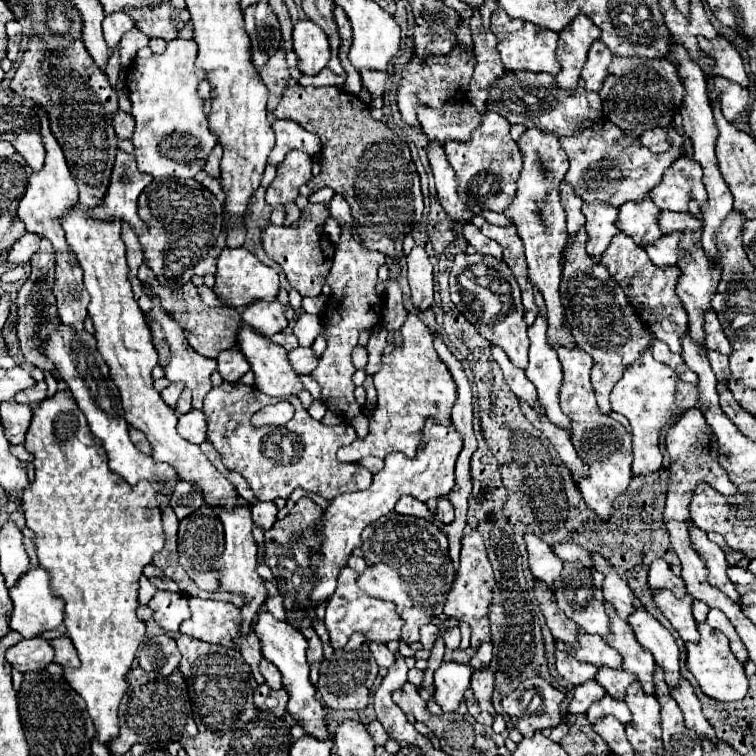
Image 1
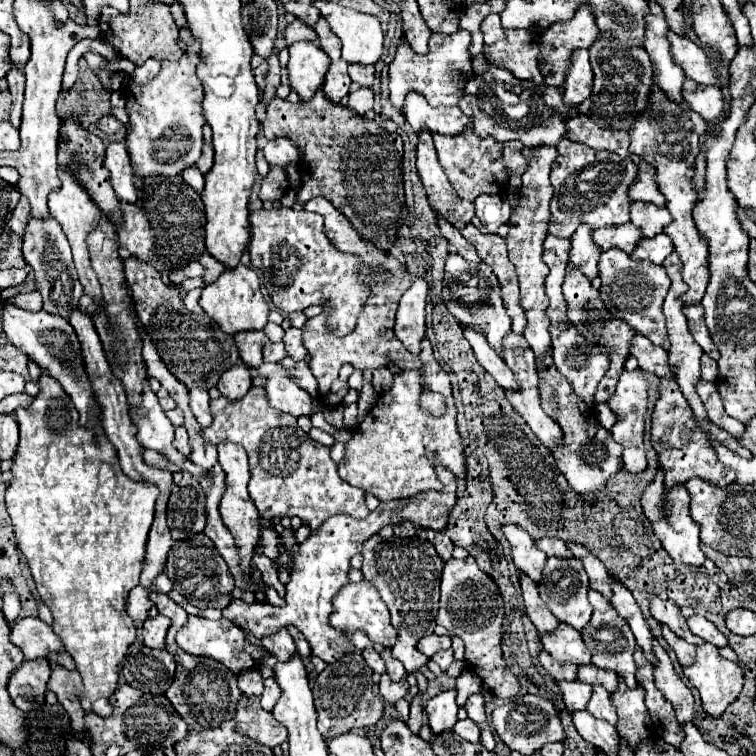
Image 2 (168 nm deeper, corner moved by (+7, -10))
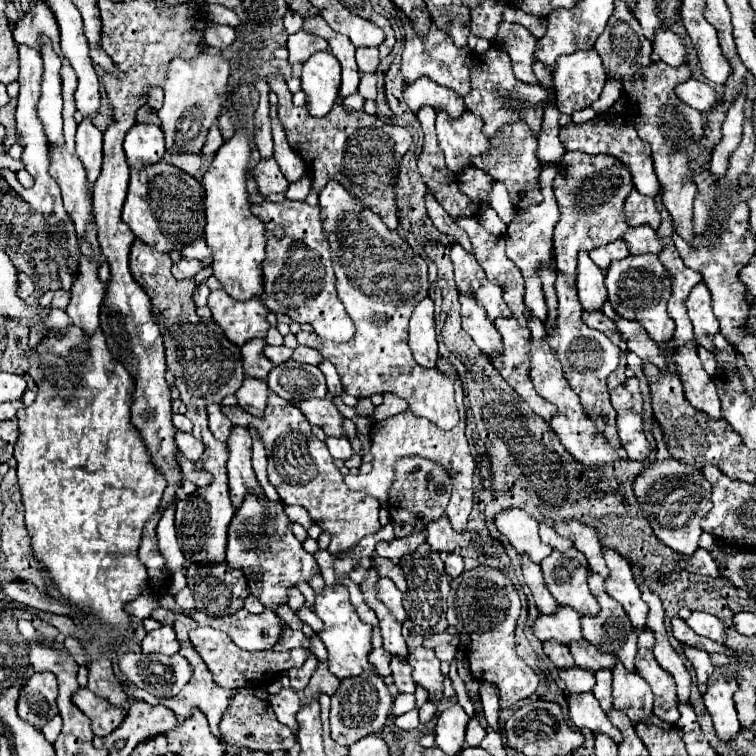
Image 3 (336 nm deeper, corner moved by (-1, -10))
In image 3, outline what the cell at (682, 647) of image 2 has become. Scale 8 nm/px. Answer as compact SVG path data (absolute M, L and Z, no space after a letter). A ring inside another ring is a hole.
M684 646L684 656L686 656L686 658L690 660L690 664L694 666L694 670L696 670L696 680L698 680L698 688L700 688L700 692L704 694L706 682L708 682L708 678L710 678L712 672L714 672L714 666L712 666L708 654L706 654L704 650L700 650L700 648Z

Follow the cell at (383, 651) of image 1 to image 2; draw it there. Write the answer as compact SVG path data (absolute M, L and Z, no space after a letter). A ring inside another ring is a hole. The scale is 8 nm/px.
M366 648L366 650L362 650L362 656L364 656L364 660L368 662L368 666L370 666L374 672L384 674L384 660L382 660L382 656L380 656L374 648Z

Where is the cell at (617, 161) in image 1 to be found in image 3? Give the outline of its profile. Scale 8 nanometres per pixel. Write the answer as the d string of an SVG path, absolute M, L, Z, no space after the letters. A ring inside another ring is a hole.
M566 152L558 176L554 178L554 194L560 208L560 220L554 228L554 258L556 268L574 284L576 256L580 250L590 252L596 246L614 242L626 234L624 202L632 192L632 174L628 166L610 156L586 156L584 152Z

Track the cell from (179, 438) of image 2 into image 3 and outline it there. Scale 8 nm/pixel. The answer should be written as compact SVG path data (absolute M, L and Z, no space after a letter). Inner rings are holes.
M176 432L176 446L180 454L192 462L196 462L204 452L204 444L186 432Z

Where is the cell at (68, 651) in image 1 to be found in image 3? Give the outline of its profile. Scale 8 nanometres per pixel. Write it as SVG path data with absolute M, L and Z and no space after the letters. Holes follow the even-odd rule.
M78 688L74 692L72 702L90 718L92 732L96 736L110 734L114 728L120 726L120 722L126 716L124 706L112 706L106 700L98 698L94 692L90 692L88 688Z

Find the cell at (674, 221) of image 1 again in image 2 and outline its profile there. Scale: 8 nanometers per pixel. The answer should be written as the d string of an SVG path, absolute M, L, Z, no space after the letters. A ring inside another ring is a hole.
M630 202L630 222L642 230L644 238L654 238L662 232L664 224L670 224L672 216L666 208L650 202Z

